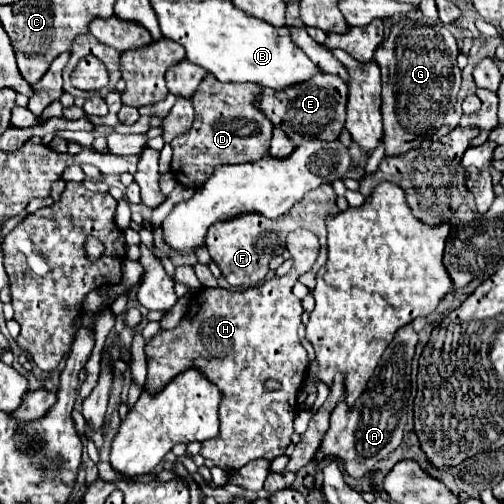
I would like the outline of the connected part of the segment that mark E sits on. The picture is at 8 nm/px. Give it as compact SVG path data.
M318 73L314 75L314 79L308 79L306 83L296 83L294 87L286 87L286 91L262 89L262 93L254 99L254 107L260 109L274 123L270 155L278 159L288 157L304 137L306 139L320 137L324 141L338 139L346 121L346 101L348 101L346 97L348 97L348 85L338 75L326 75L326 73Z

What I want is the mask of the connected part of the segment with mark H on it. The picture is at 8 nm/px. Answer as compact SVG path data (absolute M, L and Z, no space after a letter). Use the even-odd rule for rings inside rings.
M306 229L292 231L288 235L286 247L294 259L294 267L290 273L282 277L266 279L262 285L250 287L246 291L230 291L222 287L204 287L200 293L196 293L190 301L186 317L178 323L178 327L166 331L158 331L146 345L146 359L148 359L148 379L146 387L150 391L162 389L170 379L186 371L188 367L198 367L206 373L206 377L218 385L224 399L220 403L220 435L202 443L202 457L210 459L216 467L224 471L236 471L242 465L264 459L272 461L274 457L282 455L290 443L290 437L294 433L294 417L298 407L298 391L306 379L308 373L308 351L302 347L298 337L300 317L304 313L300 299L292 295L292 285L298 281L298 277L312 267L312 263L318 259L318 239L314 233ZM276 379L280 383L280 389L266 391L266 381Z

